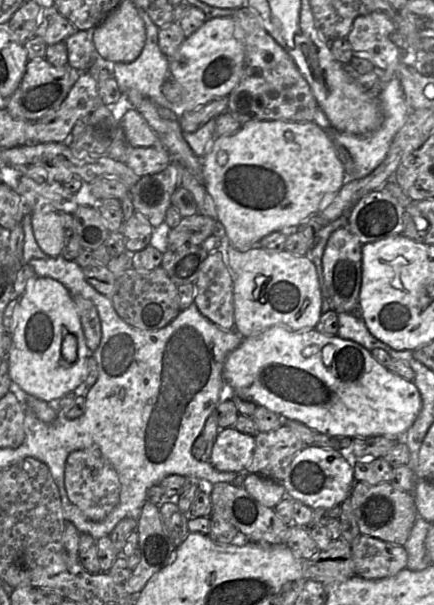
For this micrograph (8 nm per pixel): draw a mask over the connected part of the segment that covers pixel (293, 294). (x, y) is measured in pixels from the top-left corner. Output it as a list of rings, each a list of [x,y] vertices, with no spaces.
[[[225,233],[225,235],[221,238],[221,245],[218,248],[220,252],[227,256],[227,268],[231,274],[231,278],[233,281],[233,307],[234,307],[234,329],[240,333],[244,338],[256,336],[263,331],[267,330],[272,326],[284,326],[292,331],[299,331],[299,330],[307,330],[307,329],[314,329],[317,325],[320,316],[322,315],[321,306],[322,306],[322,296],[320,292],[320,286],[318,282],[318,276],[316,267],[313,261],[306,255],[295,255],[287,250],[283,250],[281,252],[269,252],[261,247],[259,248],[251,248],[248,251],[241,252],[234,248]]]

